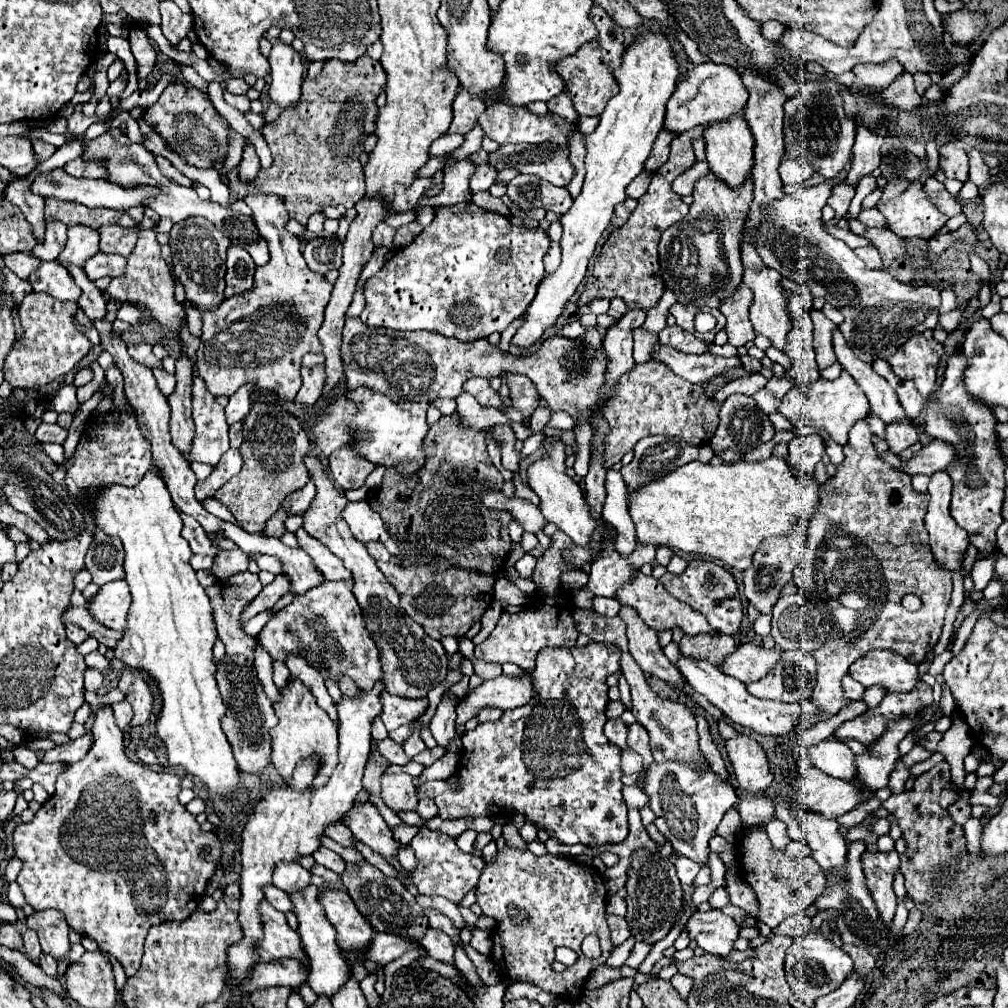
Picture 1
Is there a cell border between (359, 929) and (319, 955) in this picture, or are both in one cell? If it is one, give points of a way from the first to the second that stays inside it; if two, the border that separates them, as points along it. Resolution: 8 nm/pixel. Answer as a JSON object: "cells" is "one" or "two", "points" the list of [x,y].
{"cells":"two","points":[[322,889],[319,902],[322,904],[326,917],[337,931],[336,943],[345,952]]}

